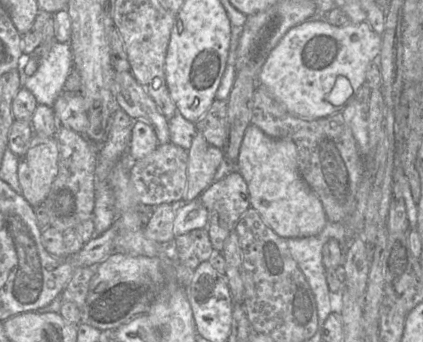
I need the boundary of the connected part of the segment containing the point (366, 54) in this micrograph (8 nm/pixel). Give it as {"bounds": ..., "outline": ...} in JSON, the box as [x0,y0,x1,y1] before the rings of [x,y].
{"bounds":[258,16,382,120],"outline":[[[319,16],[312,18],[309,21],[303,22],[293,28],[291,28],[283,38],[278,42],[274,49],[270,52],[266,59],[261,71],[258,75],[258,84],[264,87],[269,93],[271,93],[286,109],[293,115],[302,118],[304,120],[315,120],[334,115],[335,113],[341,113],[342,110],[356,97],[356,93],[359,88],[365,84],[367,68],[373,63],[376,56],[380,54],[382,49],[382,35],[376,33],[367,23],[348,23],[345,26],[337,27],[330,24],[326,19],[326,16]]]}

